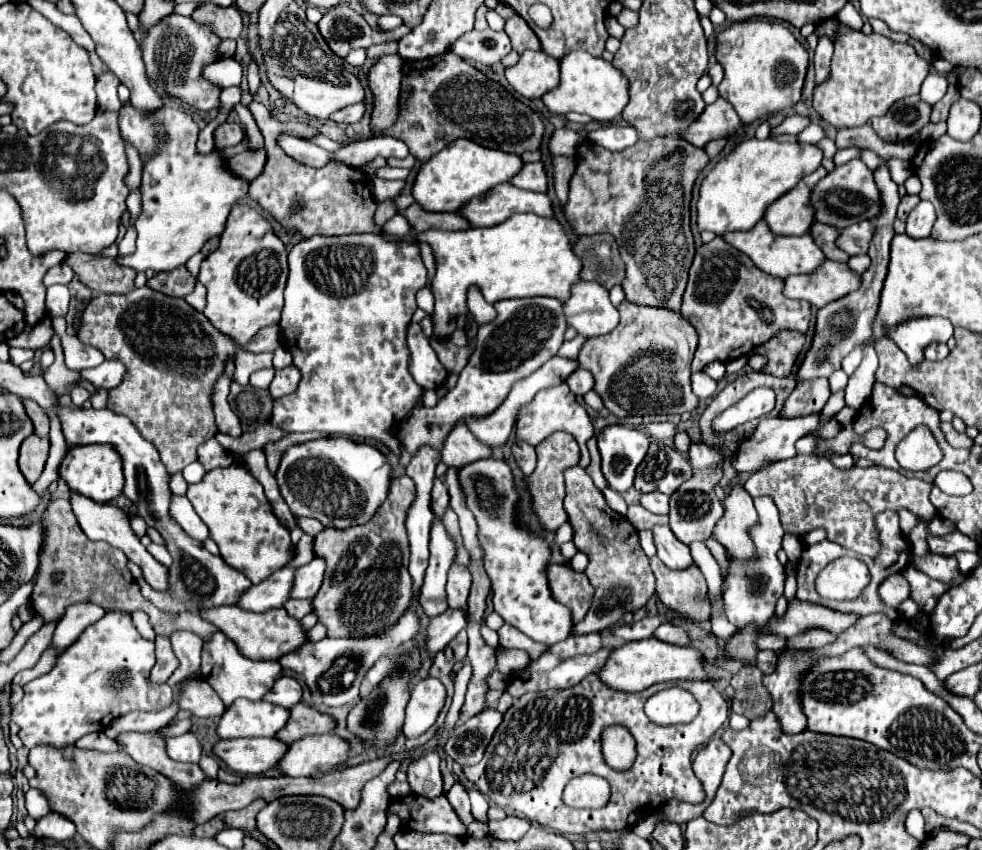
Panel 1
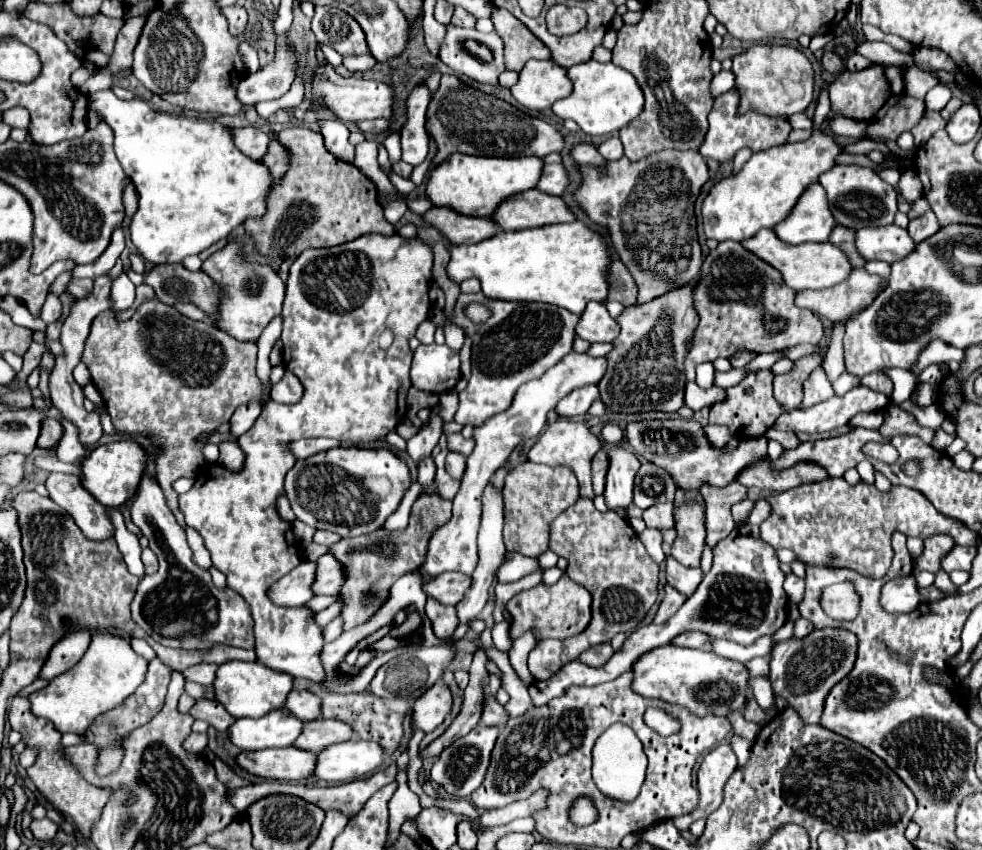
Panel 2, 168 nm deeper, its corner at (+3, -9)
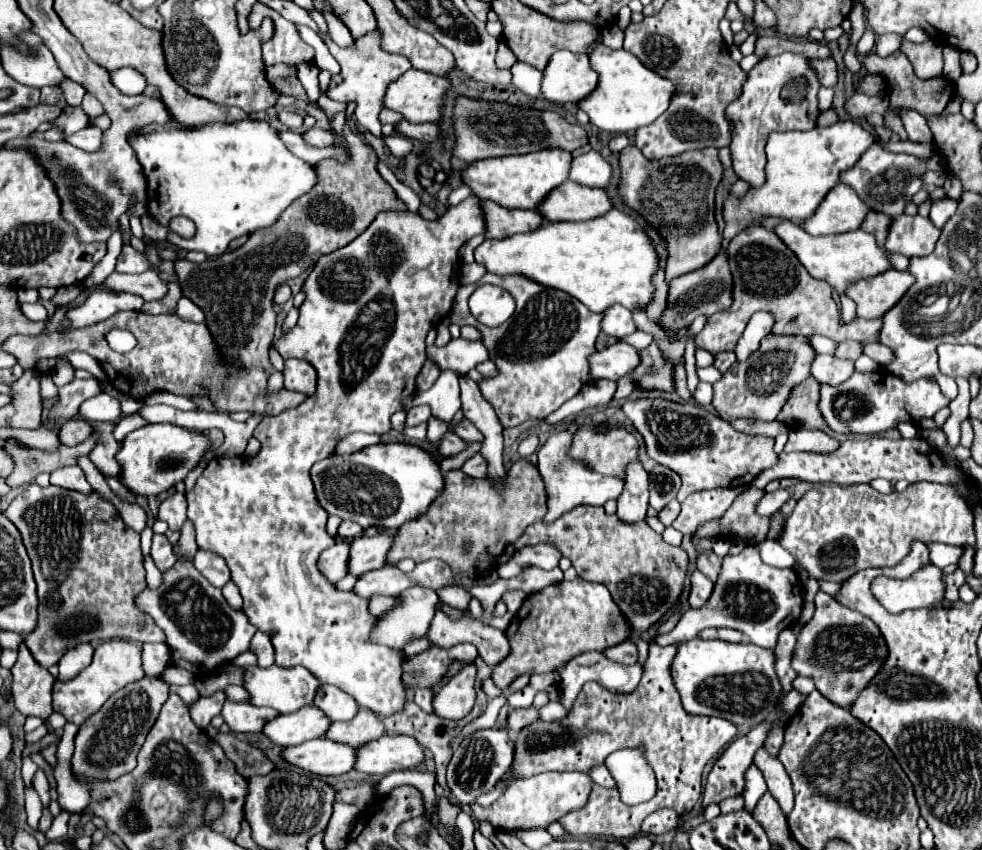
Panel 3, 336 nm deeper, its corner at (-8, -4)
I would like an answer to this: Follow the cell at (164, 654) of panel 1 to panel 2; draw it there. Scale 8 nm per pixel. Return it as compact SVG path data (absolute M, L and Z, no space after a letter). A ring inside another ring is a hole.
M159 658L151 660L145 682L129 698L125 698L125 702L121 706L101 714L101 718L95 718L93 726L89 726L89 730L85 730L85 734L83 734L85 742L99 746L99 756L97 756L97 764L95 764L97 774L105 776L105 774L111 774L119 768L121 758L123 758L123 746L121 746L123 738L127 738L137 726L143 726L145 722L149 722L161 710L169 680L171 680L171 668L167 668Z

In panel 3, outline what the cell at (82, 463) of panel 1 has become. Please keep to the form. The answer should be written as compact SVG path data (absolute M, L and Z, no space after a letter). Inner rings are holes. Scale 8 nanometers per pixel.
M154 423L136 429L122 441L116 461L120 465L120 483L134 495L150 497L168 491L172 485L184 481L186 473L208 453L210 443L202 433L188 431L168 423Z

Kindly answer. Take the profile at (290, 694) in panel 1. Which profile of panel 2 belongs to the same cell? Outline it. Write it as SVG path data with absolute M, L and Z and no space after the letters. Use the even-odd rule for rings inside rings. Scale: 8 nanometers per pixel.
M293 690L285 704L287 710L291 710L299 720L309 722L321 716L321 698L309 690Z

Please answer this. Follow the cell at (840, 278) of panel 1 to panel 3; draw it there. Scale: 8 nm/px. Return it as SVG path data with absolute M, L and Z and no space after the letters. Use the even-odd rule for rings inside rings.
M888 269L876 277L852 283L846 289L846 295L856 303L858 317L878 319L896 301L900 301L900 297L912 285L912 279L914 277L908 271Z

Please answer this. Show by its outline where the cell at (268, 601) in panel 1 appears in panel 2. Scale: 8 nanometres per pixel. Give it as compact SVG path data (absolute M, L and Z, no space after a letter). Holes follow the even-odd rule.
M303 560L293 572L283 576L273 588L269 590L271 600L277 606L303 606L313 598L313 578L315 578L317 562Z

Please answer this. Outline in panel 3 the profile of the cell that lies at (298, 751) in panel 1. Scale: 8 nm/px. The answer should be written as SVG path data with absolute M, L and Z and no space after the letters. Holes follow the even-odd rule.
M384 733L380 739L368 741L356 749L354 769L366 775L384 777L390 771L410 769L422 761L422 747L414 737Z

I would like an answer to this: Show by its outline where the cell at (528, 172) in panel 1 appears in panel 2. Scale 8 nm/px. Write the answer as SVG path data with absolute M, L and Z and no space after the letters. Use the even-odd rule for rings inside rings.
M545 164L543 176L537 184L539 190L547 192L547 194L557 194L561 196L569 186L569 178L567 178L567 170L563 164Z

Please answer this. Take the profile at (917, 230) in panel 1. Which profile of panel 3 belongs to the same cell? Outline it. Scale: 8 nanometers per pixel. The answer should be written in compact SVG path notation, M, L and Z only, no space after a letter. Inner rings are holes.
M950 197L940 199L940 201L934 201L932 211L930 211L930 221L932 221L938 229L942 229L942 227L946 225L946 221L954 215L956 207L958 207L958 201L956 201L956 199L950 199Z

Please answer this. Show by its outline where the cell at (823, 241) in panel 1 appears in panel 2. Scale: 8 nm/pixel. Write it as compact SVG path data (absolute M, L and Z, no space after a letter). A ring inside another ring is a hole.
M837 226L829 238L835 246L839 246L851 260L853 268L861 268L865 266L865 258L861 258L861 254L857 254L857 248L855 248L855 230L849 230L847 226Z

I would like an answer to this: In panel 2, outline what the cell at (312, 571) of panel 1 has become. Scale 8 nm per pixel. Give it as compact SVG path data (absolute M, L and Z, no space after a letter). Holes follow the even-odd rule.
M325 554L317 560L317 578L313 582L315 594L329 594L337 596L341 586L345 584L345 566L337 562L331 554Z

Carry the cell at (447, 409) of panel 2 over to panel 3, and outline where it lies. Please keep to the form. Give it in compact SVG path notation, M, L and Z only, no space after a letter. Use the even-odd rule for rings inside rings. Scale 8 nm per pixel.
M476 453L474 457L470 457L462 467L460 471L472 479L484 479L486 477L486 461L480 453Z

